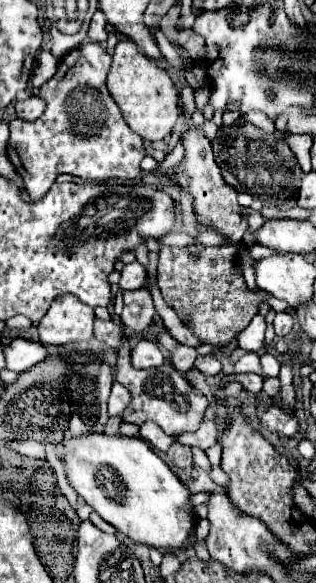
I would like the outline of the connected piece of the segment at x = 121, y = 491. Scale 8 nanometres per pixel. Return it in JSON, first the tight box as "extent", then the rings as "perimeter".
{"extent":[64,433,198,559],"perimeter":[[[94,433],[82,439],[64,437],[64,445],[64,465],[70,485],[104,521],[134,543],[186,559],[190,545],[196,543],[194,527],[198,523],[190,501],[192,493],[144,439]]]}

